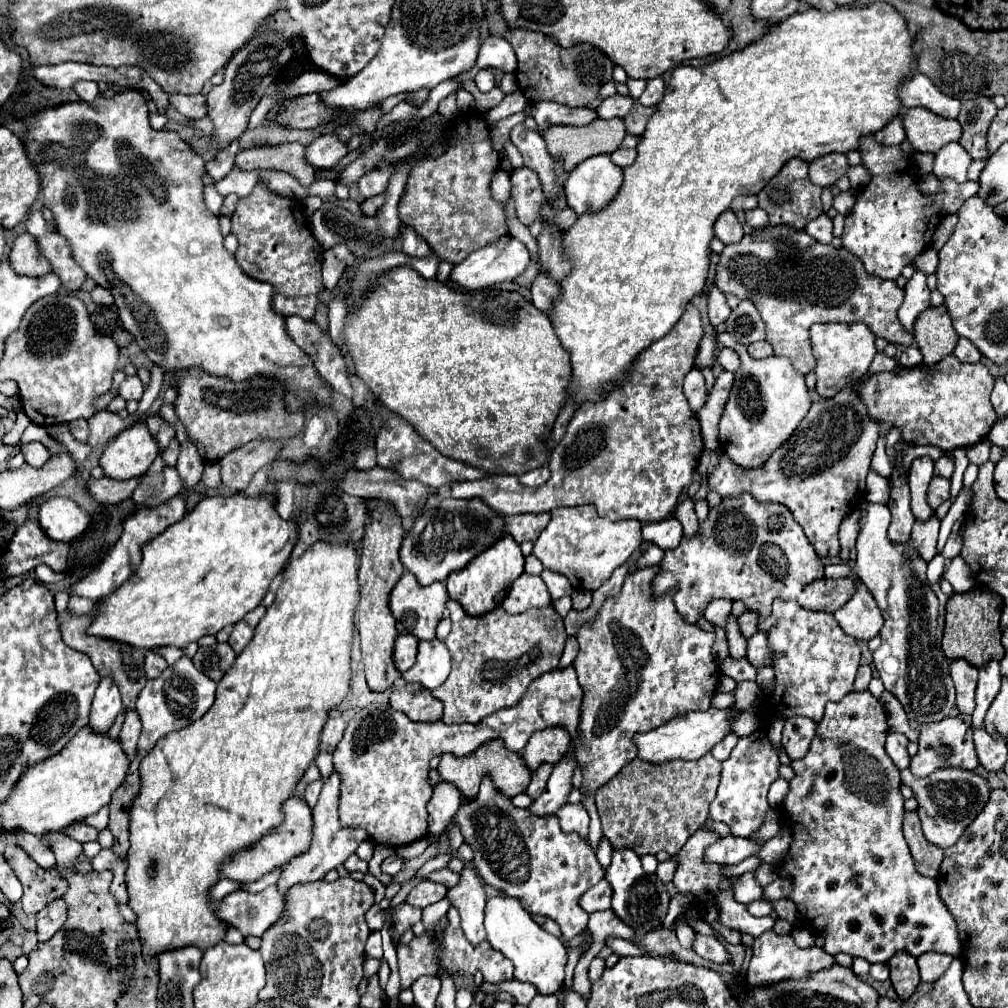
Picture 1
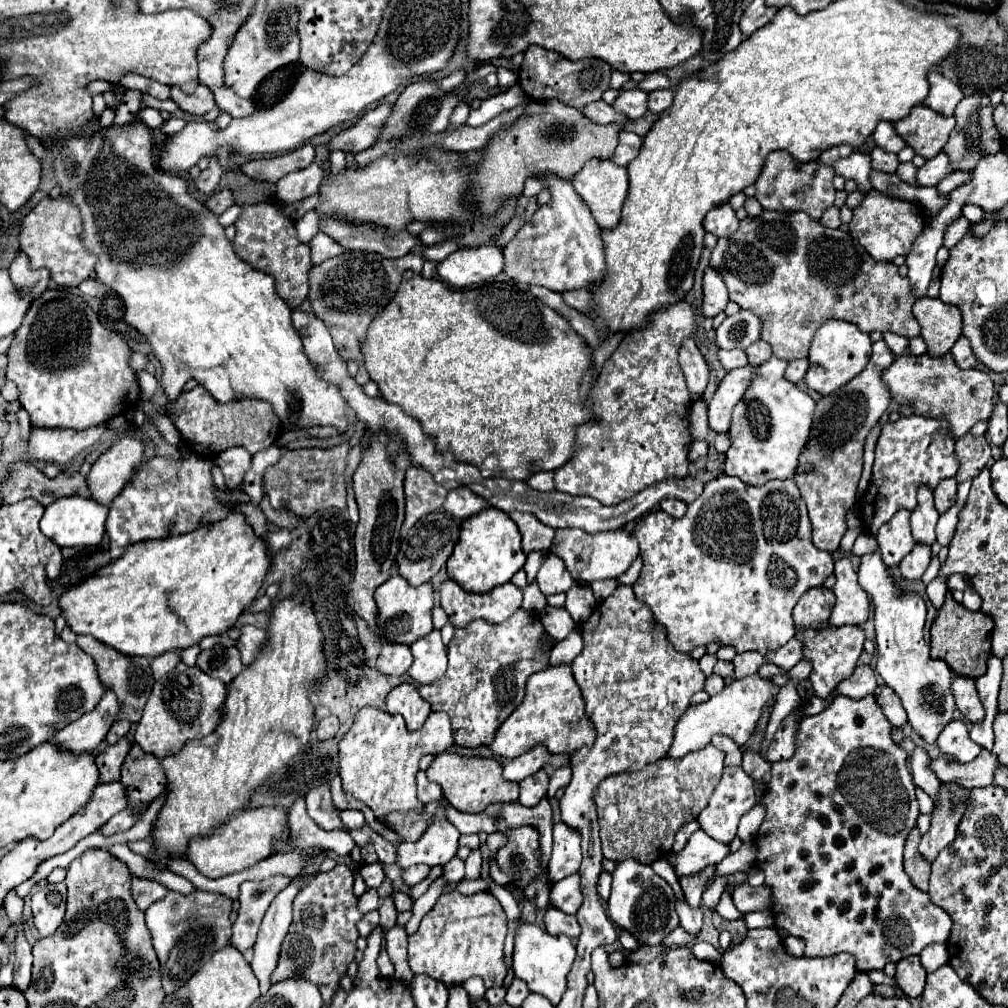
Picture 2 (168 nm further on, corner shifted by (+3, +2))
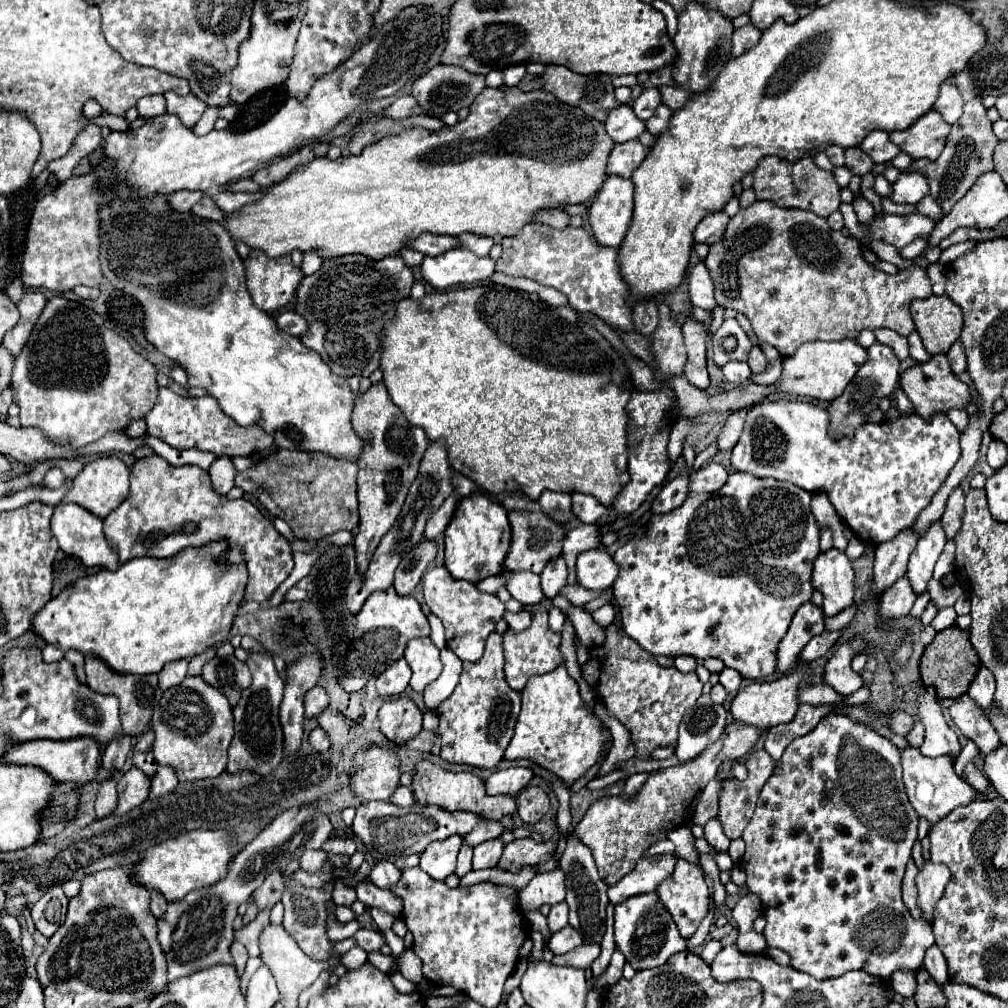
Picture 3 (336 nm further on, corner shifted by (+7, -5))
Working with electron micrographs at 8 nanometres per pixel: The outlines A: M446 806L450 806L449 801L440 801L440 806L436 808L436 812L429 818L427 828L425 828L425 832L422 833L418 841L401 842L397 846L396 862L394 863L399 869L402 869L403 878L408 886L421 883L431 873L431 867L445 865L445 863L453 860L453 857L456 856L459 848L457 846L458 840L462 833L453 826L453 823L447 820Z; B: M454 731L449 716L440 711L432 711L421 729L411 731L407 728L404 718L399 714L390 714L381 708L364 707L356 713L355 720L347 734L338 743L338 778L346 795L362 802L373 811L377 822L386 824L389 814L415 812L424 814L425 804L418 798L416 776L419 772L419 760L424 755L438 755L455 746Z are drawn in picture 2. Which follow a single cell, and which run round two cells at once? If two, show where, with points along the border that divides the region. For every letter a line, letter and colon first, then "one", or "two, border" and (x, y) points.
A: two, border (430, 868), (426, 864), (418, 863), (402, 870)
B: one

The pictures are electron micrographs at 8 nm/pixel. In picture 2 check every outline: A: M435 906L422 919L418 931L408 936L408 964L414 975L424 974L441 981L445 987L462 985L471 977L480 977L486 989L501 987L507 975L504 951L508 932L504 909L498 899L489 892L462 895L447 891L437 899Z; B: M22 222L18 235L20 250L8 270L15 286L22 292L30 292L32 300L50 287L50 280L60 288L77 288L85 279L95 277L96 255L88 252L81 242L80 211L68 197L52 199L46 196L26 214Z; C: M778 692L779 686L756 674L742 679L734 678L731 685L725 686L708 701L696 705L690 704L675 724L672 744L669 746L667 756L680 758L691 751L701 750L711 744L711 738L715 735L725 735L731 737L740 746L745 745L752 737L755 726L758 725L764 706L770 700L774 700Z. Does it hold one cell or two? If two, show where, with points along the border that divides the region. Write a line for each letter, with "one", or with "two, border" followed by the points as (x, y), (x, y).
A: one
B: two, border (20, 250), (34, 268), (46, 268), (50, 272), (51, 279)
C: one

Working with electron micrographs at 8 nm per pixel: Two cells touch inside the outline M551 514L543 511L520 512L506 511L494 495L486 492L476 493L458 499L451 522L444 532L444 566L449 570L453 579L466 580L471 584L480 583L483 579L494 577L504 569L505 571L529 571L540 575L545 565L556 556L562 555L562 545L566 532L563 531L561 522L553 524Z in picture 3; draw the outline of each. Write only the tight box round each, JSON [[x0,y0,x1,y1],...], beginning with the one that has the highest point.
[[444,492,511,584],[504,511,566,575]]

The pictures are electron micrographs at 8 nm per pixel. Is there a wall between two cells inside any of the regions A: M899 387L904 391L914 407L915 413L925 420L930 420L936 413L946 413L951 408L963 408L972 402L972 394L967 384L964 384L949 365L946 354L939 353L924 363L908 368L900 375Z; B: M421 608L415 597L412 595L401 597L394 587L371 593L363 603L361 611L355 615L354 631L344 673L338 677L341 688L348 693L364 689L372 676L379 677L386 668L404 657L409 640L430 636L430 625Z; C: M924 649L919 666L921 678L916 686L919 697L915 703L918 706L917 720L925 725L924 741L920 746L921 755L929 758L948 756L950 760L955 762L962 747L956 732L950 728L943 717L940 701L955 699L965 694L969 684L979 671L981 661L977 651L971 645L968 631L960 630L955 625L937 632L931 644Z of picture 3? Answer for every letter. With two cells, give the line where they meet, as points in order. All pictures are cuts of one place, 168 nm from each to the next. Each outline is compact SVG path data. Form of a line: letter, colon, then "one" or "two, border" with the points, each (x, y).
A: one
B: one
C: two, border (919, 682), (925, 686), (931, 686), (939, 701)

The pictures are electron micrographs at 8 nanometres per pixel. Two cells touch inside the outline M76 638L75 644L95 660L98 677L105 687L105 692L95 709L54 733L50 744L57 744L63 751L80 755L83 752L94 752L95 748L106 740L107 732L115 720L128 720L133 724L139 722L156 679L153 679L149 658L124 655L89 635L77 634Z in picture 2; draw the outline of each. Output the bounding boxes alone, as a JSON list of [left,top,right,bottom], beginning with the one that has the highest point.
[[75,634,156,724],[50,688,119,755]]

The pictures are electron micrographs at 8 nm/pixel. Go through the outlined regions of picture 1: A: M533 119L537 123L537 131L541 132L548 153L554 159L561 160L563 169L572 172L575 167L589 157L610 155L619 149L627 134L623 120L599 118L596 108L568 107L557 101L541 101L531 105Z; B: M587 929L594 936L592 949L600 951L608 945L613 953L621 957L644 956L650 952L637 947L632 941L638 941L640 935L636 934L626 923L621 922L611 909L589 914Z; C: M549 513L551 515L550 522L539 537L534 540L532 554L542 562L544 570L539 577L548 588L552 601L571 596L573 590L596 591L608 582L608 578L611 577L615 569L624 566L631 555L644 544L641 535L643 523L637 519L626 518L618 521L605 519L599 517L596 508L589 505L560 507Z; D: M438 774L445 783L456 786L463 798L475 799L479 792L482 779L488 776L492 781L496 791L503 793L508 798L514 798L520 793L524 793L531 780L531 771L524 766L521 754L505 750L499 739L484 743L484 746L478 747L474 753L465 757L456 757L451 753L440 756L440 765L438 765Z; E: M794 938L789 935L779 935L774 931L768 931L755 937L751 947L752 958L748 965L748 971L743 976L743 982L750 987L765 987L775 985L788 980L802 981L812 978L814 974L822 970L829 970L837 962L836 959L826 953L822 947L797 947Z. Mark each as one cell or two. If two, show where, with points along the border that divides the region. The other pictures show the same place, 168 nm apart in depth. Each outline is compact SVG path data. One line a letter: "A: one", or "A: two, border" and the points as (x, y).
A: two, border (598, 118), (594, 118), (584, 125), (553, 124), (540, 131)
B: two, border (631, 941), (626, 938), (610, 935), (605, 939), (605, 944)
C: two, border (544, 570), (548, 569), (561, 573), (573, 589)
D: one
E: one

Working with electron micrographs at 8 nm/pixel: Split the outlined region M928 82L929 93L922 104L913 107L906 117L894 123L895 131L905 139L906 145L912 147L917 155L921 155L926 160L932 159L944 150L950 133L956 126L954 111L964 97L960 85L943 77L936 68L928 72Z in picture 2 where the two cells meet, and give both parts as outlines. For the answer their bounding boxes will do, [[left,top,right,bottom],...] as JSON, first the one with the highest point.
[[922,68,964,116],[894,104,955,160]]

